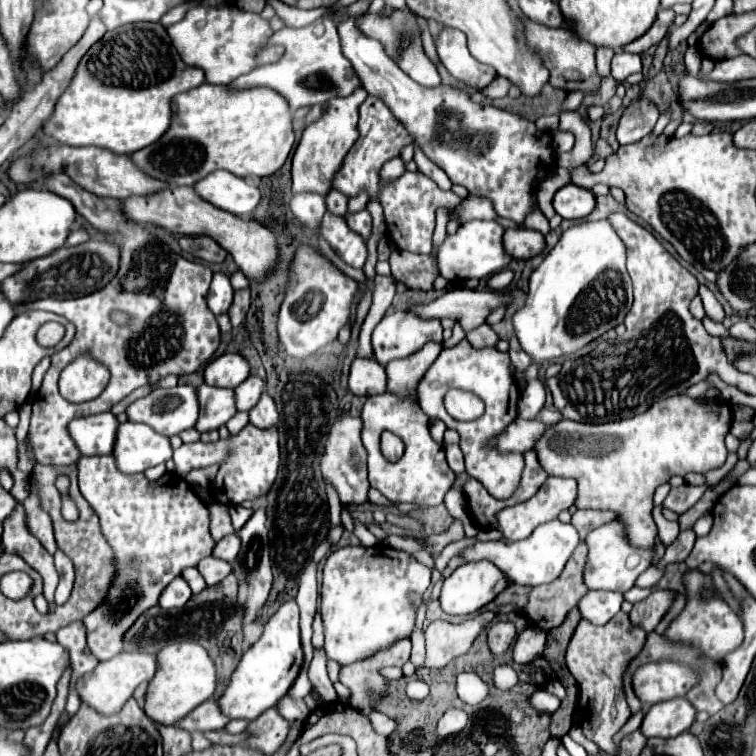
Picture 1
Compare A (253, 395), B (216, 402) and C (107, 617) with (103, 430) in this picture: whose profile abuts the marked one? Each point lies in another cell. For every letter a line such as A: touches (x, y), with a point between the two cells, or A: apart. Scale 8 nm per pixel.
A: apart
B: apart
C: touches (96, 454)

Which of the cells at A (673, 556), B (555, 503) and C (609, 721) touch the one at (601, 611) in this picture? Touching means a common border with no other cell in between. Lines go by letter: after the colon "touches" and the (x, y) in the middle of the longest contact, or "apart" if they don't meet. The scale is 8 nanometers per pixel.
A: apart
B: apart
C: touches (600, 624)

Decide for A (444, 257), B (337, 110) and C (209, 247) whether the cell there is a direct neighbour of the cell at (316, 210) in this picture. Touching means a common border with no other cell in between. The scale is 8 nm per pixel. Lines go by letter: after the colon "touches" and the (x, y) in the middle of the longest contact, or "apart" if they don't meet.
A: apart
B: touches (310, 191)
C: apart

